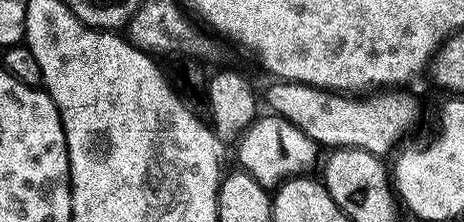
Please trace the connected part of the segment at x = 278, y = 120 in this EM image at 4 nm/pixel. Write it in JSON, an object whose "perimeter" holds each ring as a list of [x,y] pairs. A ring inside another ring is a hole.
{"perimeter":[[[261,115],[238,141],[240,147],[239,167],[258,183],[269,190],[275,190],[287,180],[307,177],[317,171],[322,160],[321,149],[298,126],[286,122],[281,116]]]}

